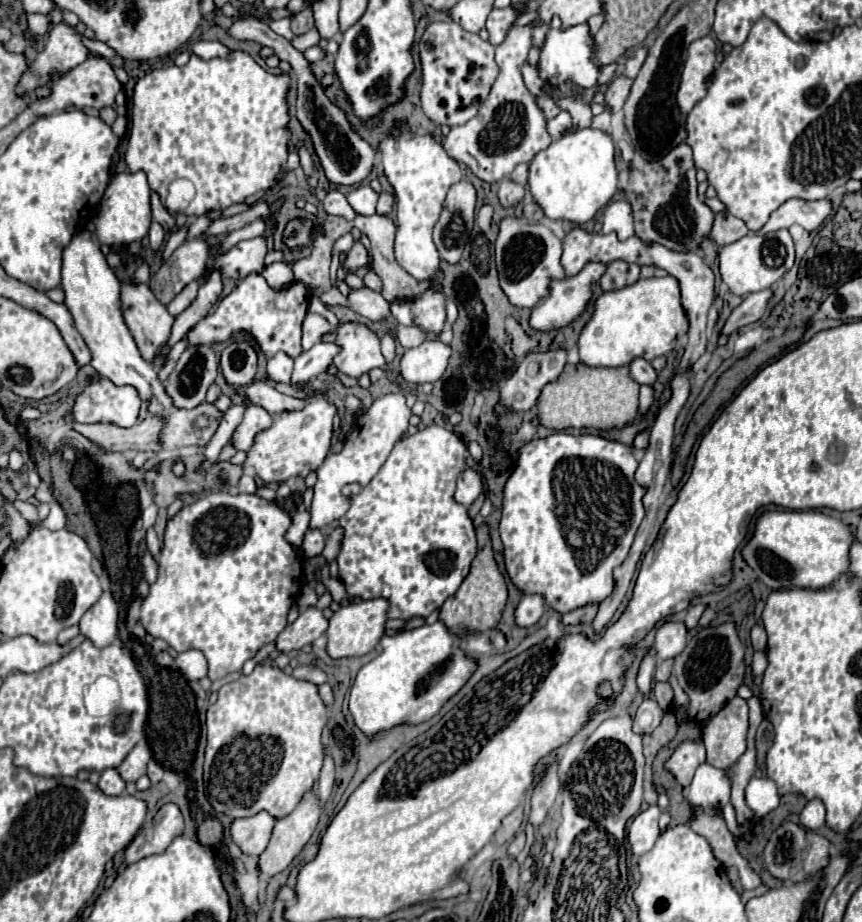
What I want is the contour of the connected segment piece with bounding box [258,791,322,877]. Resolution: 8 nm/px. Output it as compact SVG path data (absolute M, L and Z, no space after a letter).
M308 791L290 815L276 821L272 839L258 861L258 867L264 875L274 877L292 863L292 859L302 851L302 847L314 833L320 813L320 799L314 791Z

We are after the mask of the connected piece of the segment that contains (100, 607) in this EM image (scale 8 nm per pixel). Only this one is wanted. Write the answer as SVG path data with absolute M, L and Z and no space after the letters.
M104 591L102 597L80 619L80 633L88 637L96 647L110 645L118 633L118 603L112 591Z

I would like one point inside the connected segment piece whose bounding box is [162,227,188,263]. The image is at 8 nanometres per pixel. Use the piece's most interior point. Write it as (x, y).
(178, 236)

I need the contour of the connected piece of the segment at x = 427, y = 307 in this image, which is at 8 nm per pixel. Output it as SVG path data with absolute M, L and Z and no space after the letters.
M428 289L424 291L424 295L420 295L420 299L414 299L412 303L418 327L422 327L430 339L436 339L446 321L444 295L436 289Z

